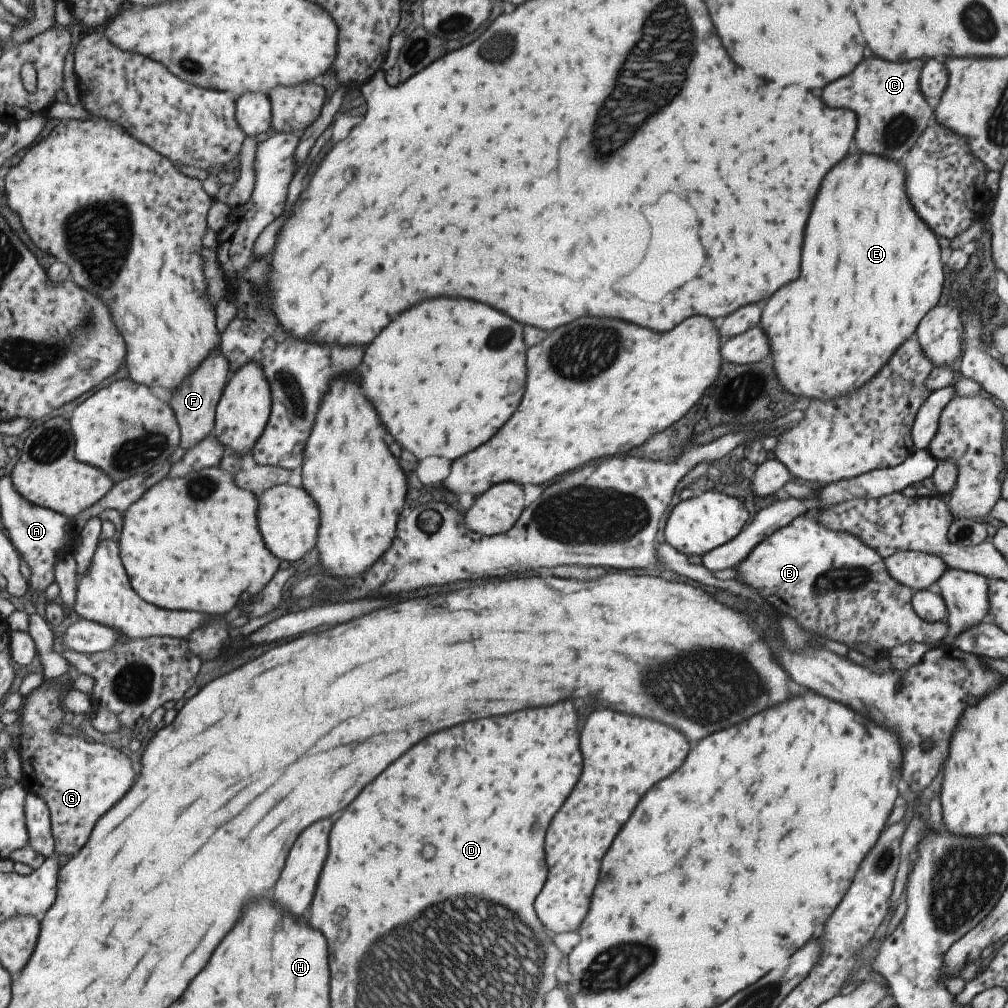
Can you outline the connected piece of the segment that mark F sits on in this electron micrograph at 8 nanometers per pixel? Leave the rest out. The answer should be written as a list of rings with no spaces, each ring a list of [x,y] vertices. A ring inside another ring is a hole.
[[[219,346],[173,390],[168,405],[172,408],[180,430],[178,446],[189,449],[212,434],[214,410],[229,376],[229,364],[225,356],[219,354]]]

